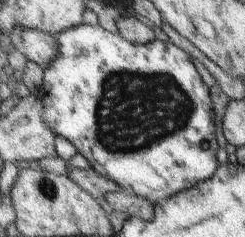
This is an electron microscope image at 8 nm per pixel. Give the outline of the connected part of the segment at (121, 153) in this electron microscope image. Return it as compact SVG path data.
M82 24L68 30L60 32L56 36L58 42L58 56L50 62L43 72L41 88L37 93L38 100L44 106L44 122L50 126L55 138L62 136L67 139L81 154L88 160L91 168L100 176L116 182L119 188L128 194L136 194L140 198L146 198L148 202L154 204L158 200L164 200L172 194L178 194L180 190L186 190L194 186L196 182L202 182L210 178L216 170L216 130L214 130L214 112L212 112L212 102L210 102L210 88L202 82L200 74L196 72L194 64L190 62L190 54L176 46L174 43L162 40L152 40L146 44L132 44L129 40L124 40L120 33L112 33L100 27L100 25Z

